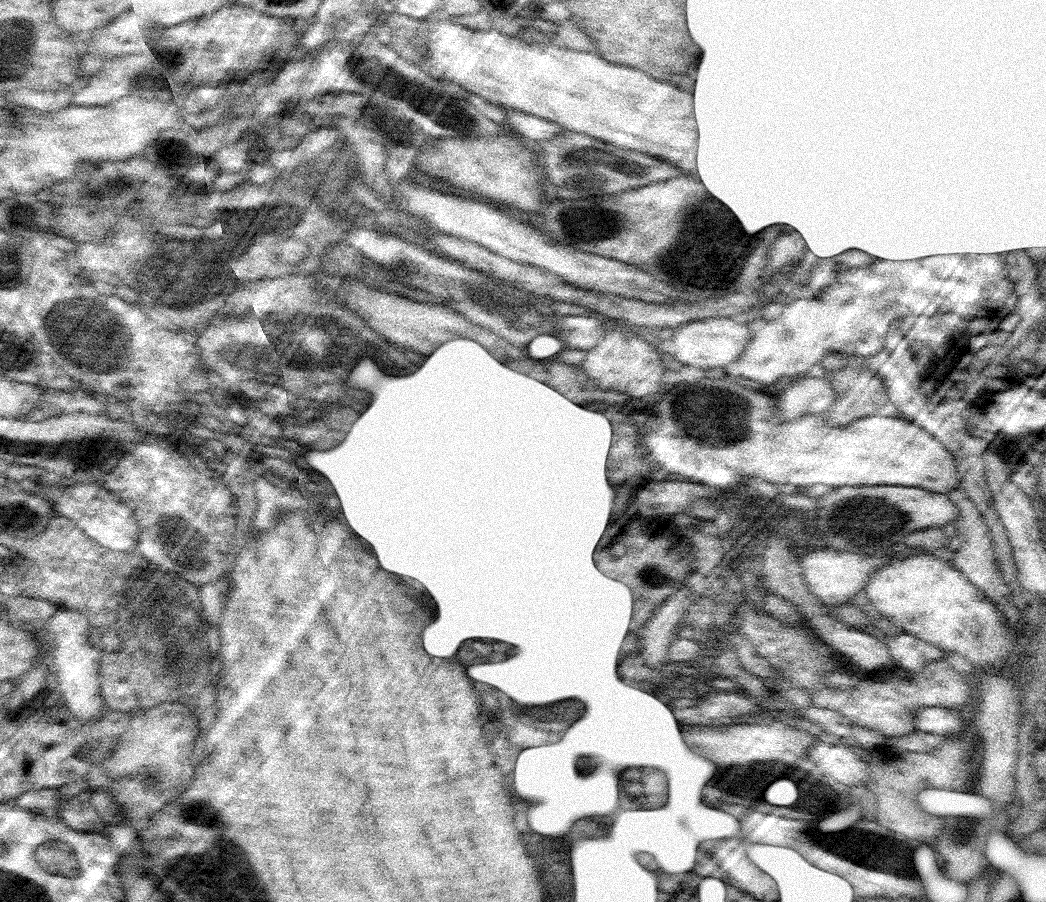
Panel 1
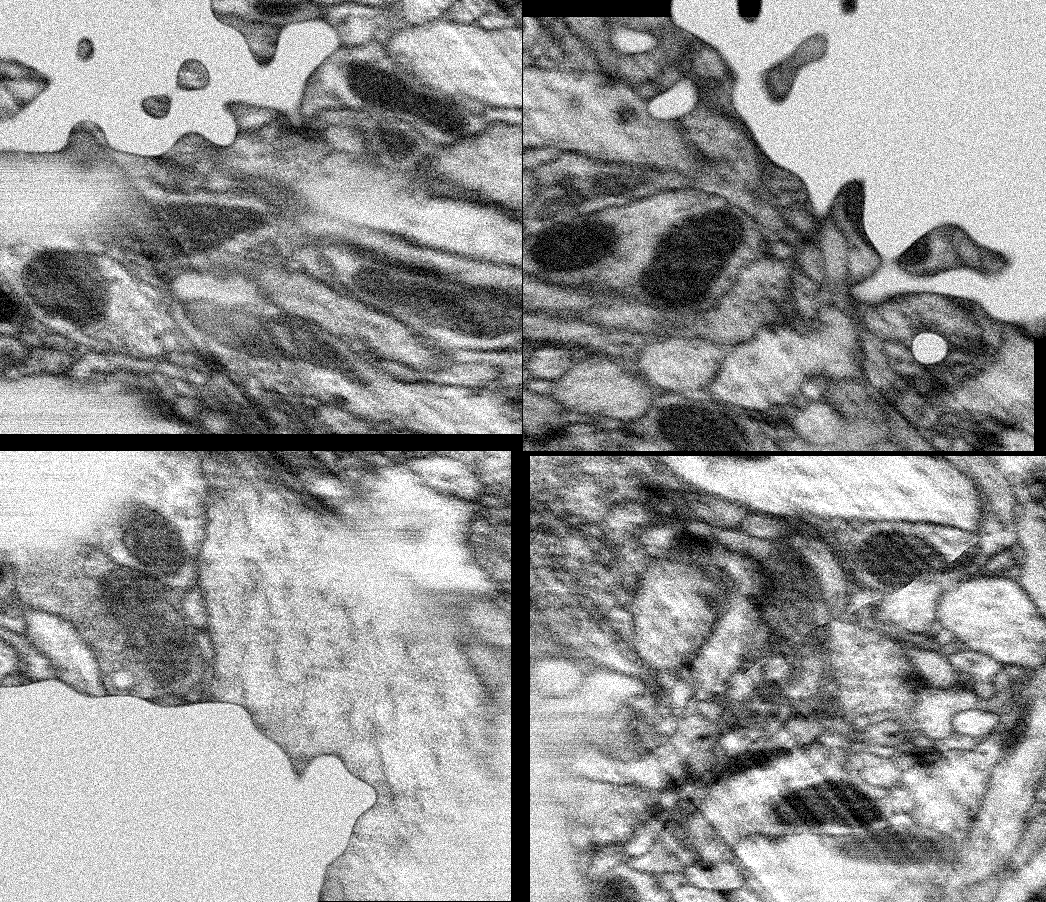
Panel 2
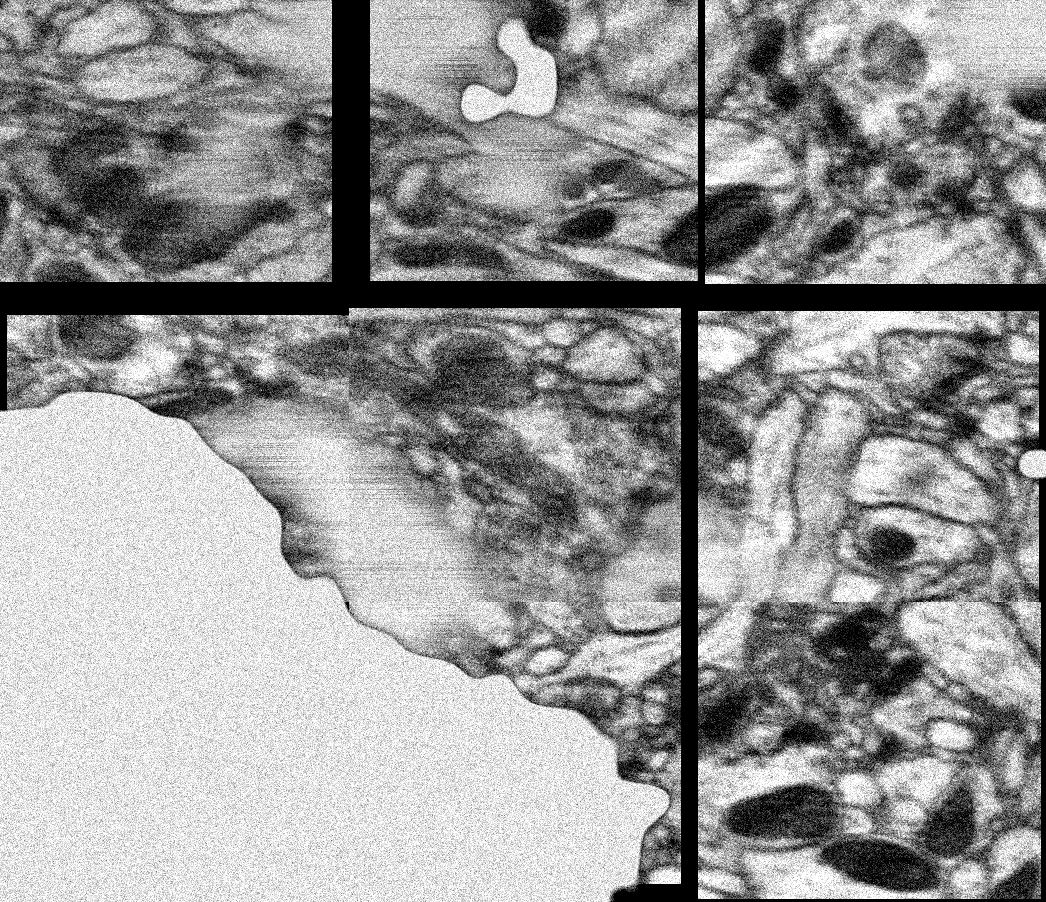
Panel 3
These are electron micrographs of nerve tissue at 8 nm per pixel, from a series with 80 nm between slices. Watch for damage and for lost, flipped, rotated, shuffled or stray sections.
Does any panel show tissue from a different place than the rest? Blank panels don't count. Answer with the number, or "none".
none

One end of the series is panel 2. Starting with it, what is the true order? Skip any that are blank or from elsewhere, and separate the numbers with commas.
2, 1, 3

